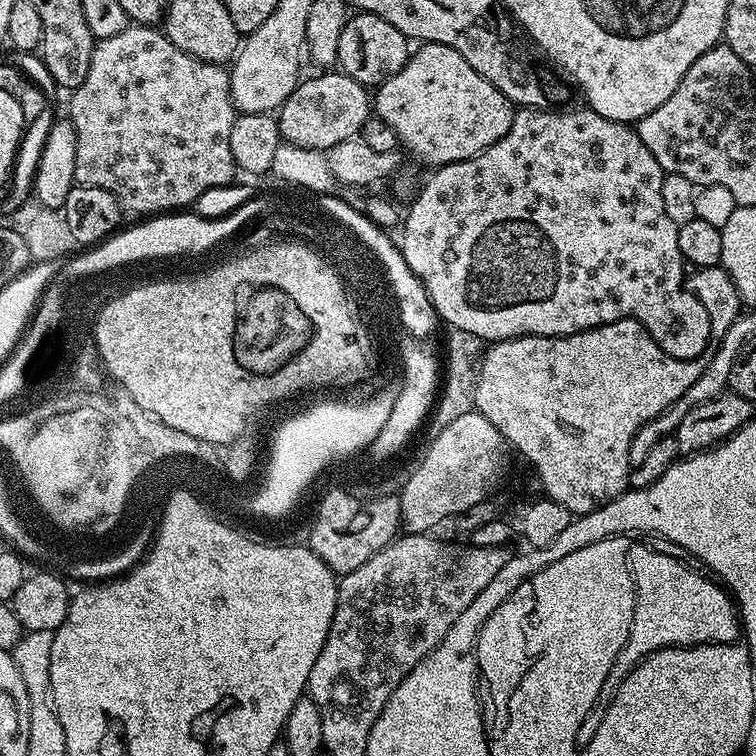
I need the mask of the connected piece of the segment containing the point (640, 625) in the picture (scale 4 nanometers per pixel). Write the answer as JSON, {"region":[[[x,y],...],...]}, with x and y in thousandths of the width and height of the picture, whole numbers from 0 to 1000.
{"region":[[[839,718],[831,728],[831,753],[836,755],[836,769],[841,776],[839,817],[828,854],[823,854],[823,860],[812,870],[794,922],[788,925],[786,934],[780,934],[769,958],[776,980],[786,976],[788,963],[799,948],[799,939],[808,934],[820,903],[860,864],[877,857],[915,857],[921,852],[967,852],[978,848],[981,841],[981,827],[970,790],[930,755],[926,758],[909,751],[884,730],[872,730],[857,720]]]}

